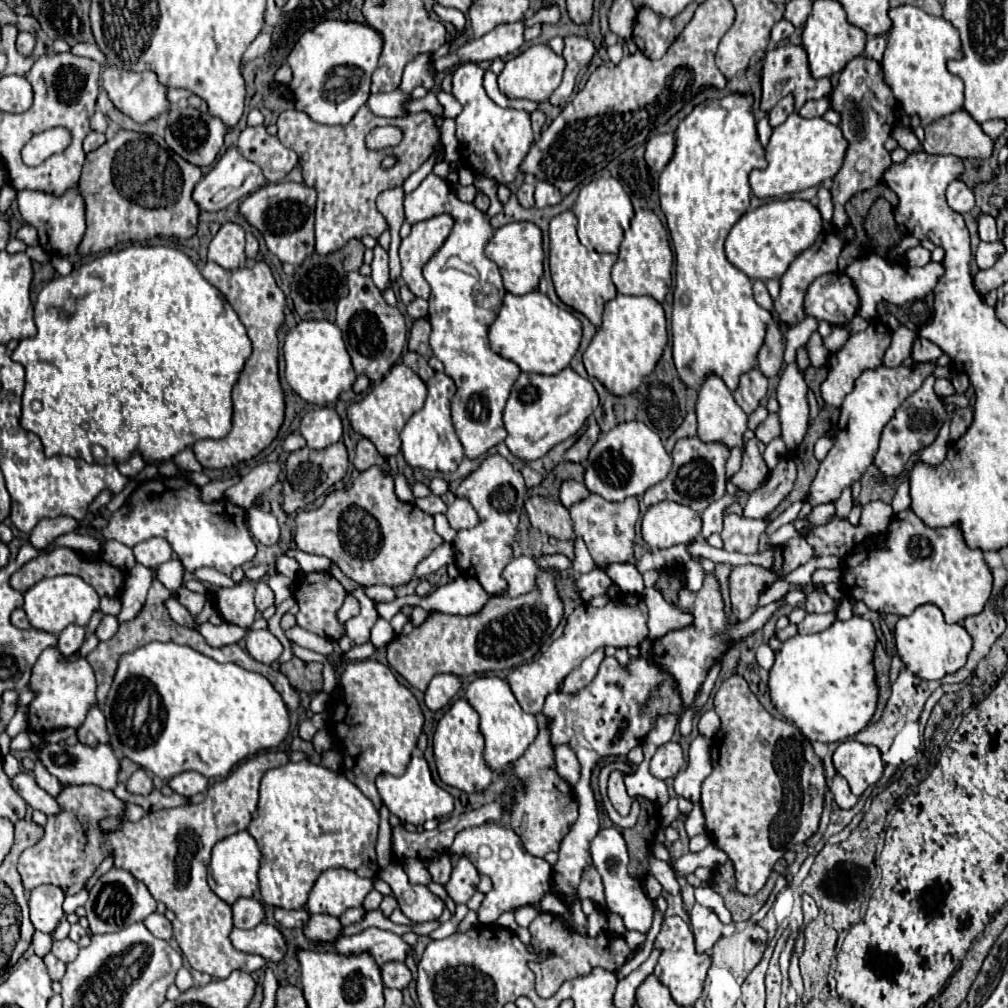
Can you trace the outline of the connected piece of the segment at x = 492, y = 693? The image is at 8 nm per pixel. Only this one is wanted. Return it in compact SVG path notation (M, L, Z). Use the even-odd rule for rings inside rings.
M483 676L473 680L467 686L467 702L473 706L473 710L479 714L481 718L481 732L485 736L485 752L483 758L487 762L487 766L501 774L505 772L515 760L519 760L523 756L523 752L529 748L529 744L535 740L537 736L537 720L533 714L525 714L519 706L519 702L515 700L509 684L497 676Z

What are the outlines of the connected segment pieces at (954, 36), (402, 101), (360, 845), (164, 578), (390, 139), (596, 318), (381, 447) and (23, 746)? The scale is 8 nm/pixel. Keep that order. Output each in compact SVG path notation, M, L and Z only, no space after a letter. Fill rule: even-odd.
M917 6L891 8L889 18L893 20L893 28L887 38L881 68L885 82L893 90L901 110L909 116L919 114L923 126L951 112L963 110L963 82L947 70L947 60L963 58L961 40L955 26L945 18L931 16Z
M393 90L393 92L377 92L371 94L367 100L367 106L375 116L387 116L387 118L399 118L405 116L405 104L411 100L411 96L403 90Z
M301 760L267 770L259 786L257 816L251 820L247 830L261 848L261 896L263 902L273 908L303 908L315 880L321 872L329 868L345 868L361 878L375 878L377 874L375 842L379 830L379 812L375 810L373 802L353 782L349 782L339 772L327 770L321 764Z
M169 560L167 564L159 564L151 570L155 572L155 580L159 580L173 594L183 584L183 566L179 564L179 560Z
M385 126L385 128L375 128L367 134L367 148L391 148L399 144L401 140L401 130L395 126Z
M571 210L561 212L551 220L549 228L549 264L551 264L551 278L555 284L555 292L563 304L581 312L589 318L591 324L601 324L603 306L615 298L617 290L611 282L611 266L617 260L617 254L601 254L589 251L577 238L577 218ZM591 254L591 256L589 256Z
M395 364L391 368L391 372L383 378L381 384L377 384L363 400L353 402L347 408L347 416L349 416L353 430L357 434L361 434L363 438L371 440L383 458L389 458L389 456L399 454L399 450L401 450L399 434L401 434L405 422L423 406L425 396L427 396L425 382L409 366Z
M22 731L15 736L10 743L11 750L29 750L31 748L31 742L29 736L25 731Z

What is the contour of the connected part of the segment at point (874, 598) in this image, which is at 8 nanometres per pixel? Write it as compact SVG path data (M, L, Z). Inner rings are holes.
M905 510L891 520L885 548L869 550L865 566L855 580L855 600L863 600L875 612L897 616L909 616L917 606L935 604L943 612L947 624L957 624L967 616L975 616L983 610L991 594L991 582L991 570L983 560L983 552L967 548L959 526L929 528L911 510Z

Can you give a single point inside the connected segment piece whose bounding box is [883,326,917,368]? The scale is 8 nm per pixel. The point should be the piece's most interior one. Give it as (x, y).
(903, 338)

